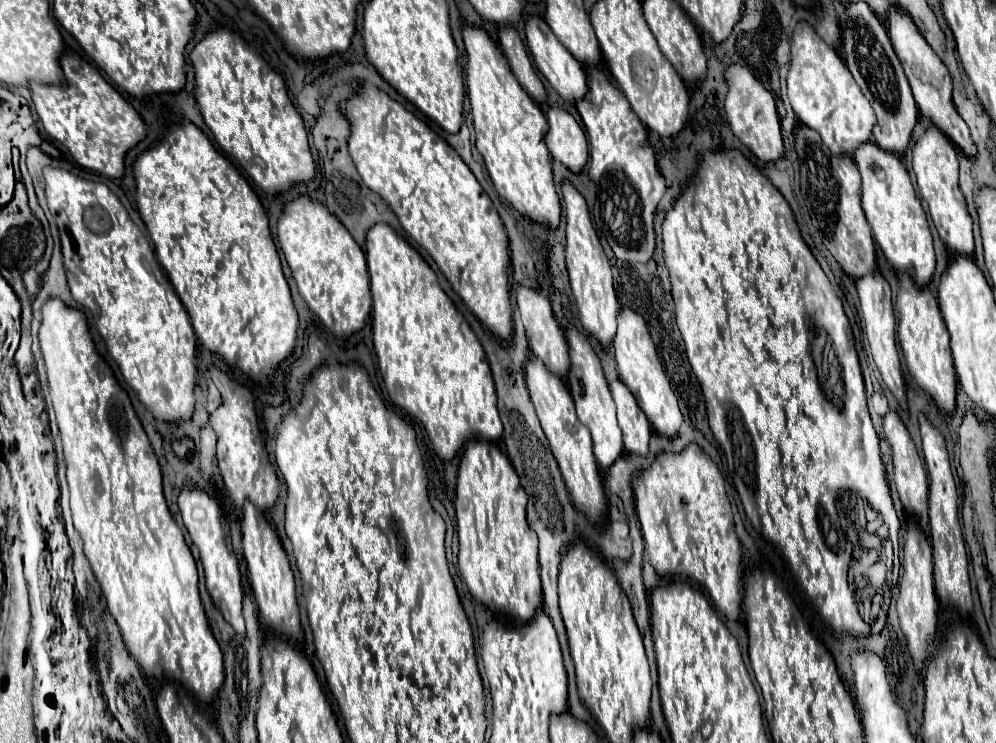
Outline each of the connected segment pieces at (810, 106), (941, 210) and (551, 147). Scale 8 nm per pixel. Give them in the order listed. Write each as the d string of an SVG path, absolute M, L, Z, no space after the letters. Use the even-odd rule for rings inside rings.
M798 23L792 37L792 61L788 71L788 99L798 119L818 131L834 155L852 155L862 143L870 141L876 123L874 109L856 87L846 63L828 47L808 23Z
M934 125L926 129L926 133L918 139L914 147L912 167L916 173L916 183L920 189L922 199L928 203L928 211L932 215L934 227L938 229L940 239L944 245L960 255L972 257L974 253L974 239L972 239L972 217L968 215L964 195L958 187L958 151L954 143L938 131Z
M554 105L546 107L546 119L550 125L546 145L552 159L560 161L572 173L578 173L588 161L588 141L584 131L568 111Z

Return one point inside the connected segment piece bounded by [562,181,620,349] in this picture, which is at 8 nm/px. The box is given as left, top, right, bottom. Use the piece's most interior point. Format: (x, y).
(590, 276)

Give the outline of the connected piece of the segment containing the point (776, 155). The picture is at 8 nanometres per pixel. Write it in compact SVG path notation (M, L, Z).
M740 67L728 69L728 95L724 101L724 111L726 111L732 133L760 161L776 161L782 157L784 145L782 145L782 135L780 135L780 117L776 111L776 101L772 93L766 91L762 83L746 69L740 69Z

